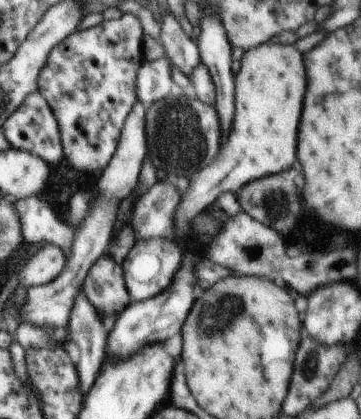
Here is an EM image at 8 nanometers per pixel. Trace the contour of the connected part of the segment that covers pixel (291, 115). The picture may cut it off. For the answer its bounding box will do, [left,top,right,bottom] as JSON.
[175,43,307,239]

